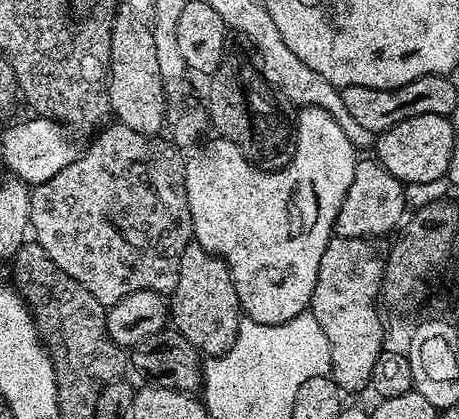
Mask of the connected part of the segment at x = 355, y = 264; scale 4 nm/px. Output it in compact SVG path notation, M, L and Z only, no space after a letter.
M331 238L330 244L324 249L324 257L320 257L320 273L316 273L316 289L310 298L309 314L316 317L320 329L324 329L324 337L328 337L330 342L329 376L343 393L365 392L369 388L376 357L380 357L384 350L382 342L386 339L386 331L382 328L381 317L378 316L378 302L386 268L386 255L378 245L372 239Z

